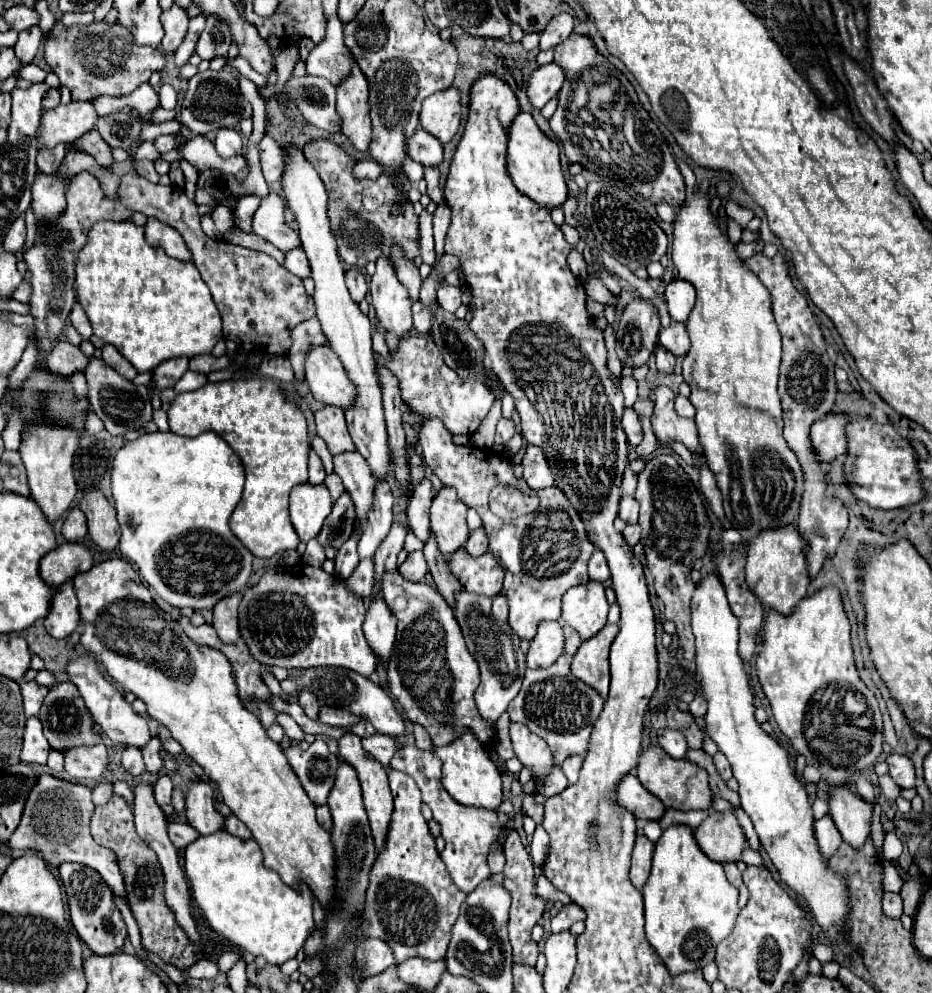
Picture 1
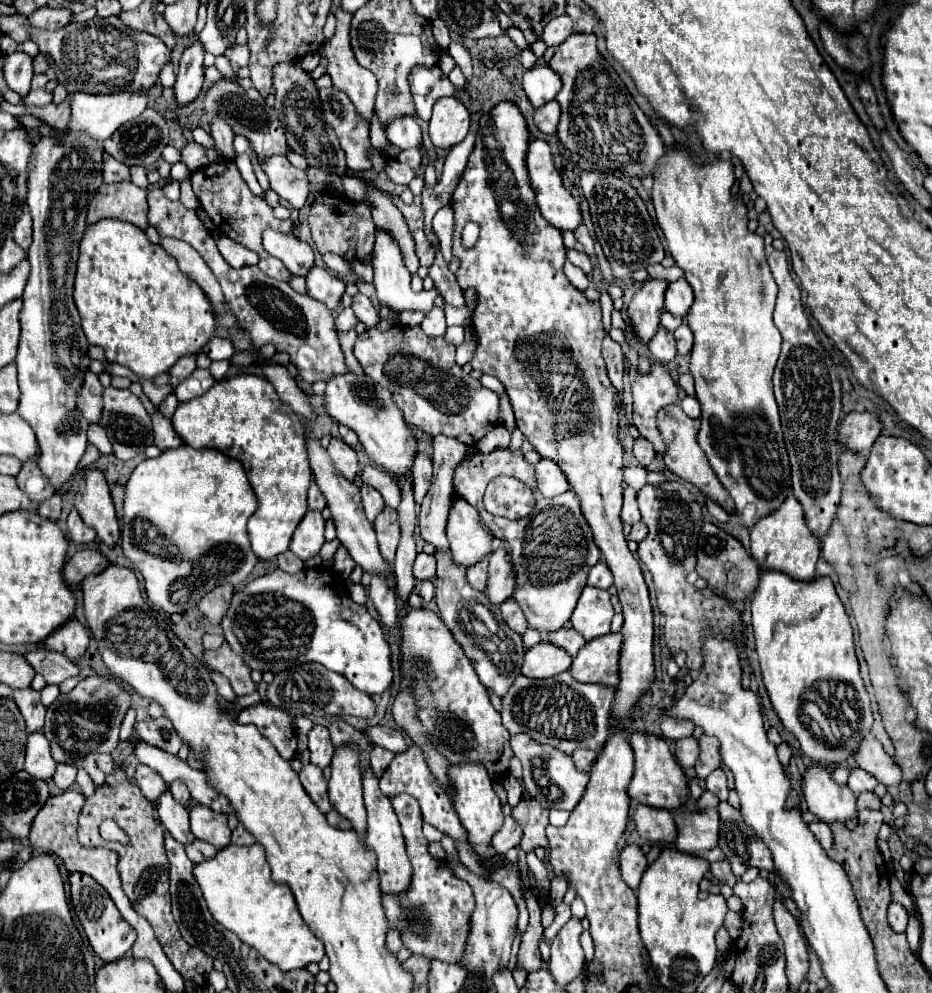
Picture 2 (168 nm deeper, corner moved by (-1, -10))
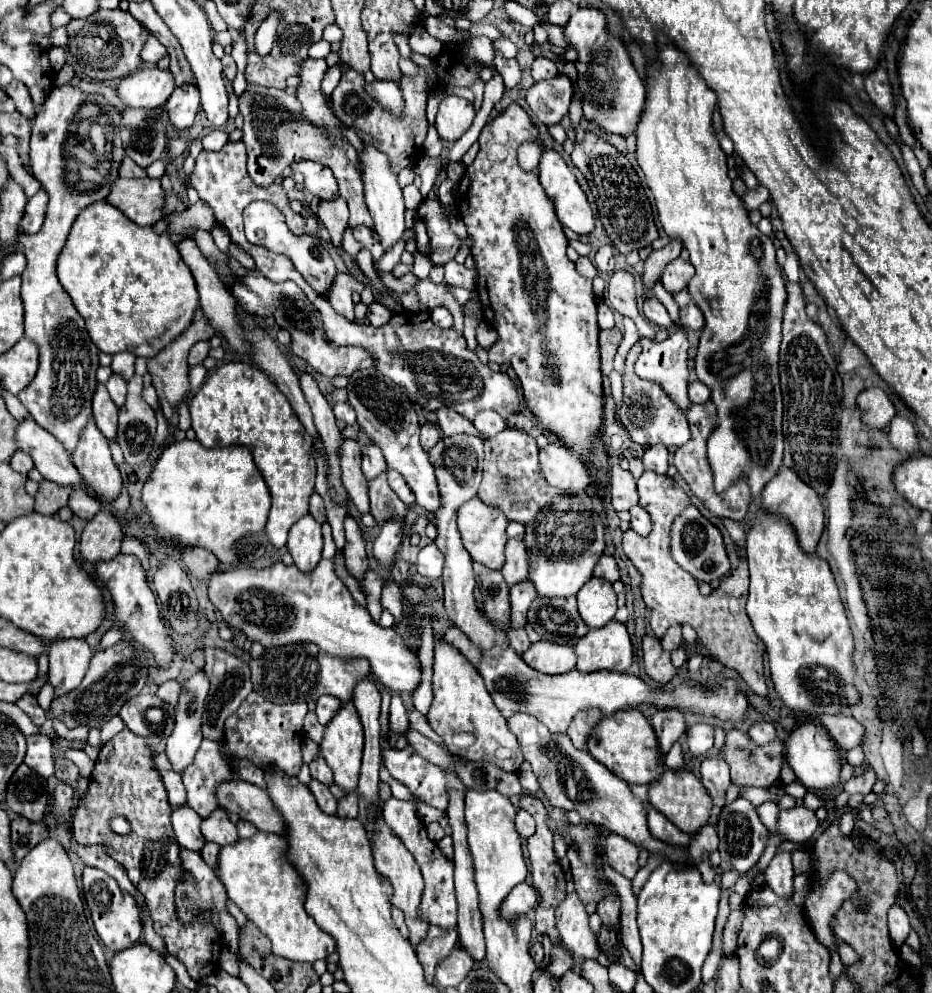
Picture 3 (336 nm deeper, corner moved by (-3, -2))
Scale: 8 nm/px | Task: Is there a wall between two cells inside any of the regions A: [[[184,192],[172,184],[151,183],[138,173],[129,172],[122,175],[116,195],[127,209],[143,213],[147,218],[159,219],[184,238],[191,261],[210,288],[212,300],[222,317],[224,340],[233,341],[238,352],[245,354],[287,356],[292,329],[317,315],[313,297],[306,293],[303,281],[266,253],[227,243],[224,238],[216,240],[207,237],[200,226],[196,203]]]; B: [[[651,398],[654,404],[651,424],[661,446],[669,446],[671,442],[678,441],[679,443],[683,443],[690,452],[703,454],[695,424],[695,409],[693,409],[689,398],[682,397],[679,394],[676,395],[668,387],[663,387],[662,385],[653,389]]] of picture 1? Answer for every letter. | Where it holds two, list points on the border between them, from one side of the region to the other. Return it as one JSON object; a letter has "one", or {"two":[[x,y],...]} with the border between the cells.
{"A":"one","B":{"two":[[677,395],[674,400],[675,412],[680,416],[694,420]]}}

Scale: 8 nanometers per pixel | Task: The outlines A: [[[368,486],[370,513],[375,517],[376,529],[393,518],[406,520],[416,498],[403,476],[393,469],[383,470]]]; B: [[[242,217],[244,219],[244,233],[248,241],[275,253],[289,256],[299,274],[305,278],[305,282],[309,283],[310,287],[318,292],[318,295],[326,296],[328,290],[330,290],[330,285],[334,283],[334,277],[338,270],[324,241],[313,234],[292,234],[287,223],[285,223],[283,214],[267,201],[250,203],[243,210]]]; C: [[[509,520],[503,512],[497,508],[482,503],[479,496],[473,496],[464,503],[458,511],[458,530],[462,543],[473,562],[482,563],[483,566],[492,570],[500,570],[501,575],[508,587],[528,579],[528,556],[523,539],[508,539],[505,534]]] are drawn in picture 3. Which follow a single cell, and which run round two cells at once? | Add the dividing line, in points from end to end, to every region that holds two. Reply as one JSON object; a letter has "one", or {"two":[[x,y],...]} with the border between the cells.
{"A":{"two":[[388,470],[386,473],[387,485],[409,506]]},"B":"one","C":{"two":[[508,539],[504,544],[503,562],[500,570]]}}

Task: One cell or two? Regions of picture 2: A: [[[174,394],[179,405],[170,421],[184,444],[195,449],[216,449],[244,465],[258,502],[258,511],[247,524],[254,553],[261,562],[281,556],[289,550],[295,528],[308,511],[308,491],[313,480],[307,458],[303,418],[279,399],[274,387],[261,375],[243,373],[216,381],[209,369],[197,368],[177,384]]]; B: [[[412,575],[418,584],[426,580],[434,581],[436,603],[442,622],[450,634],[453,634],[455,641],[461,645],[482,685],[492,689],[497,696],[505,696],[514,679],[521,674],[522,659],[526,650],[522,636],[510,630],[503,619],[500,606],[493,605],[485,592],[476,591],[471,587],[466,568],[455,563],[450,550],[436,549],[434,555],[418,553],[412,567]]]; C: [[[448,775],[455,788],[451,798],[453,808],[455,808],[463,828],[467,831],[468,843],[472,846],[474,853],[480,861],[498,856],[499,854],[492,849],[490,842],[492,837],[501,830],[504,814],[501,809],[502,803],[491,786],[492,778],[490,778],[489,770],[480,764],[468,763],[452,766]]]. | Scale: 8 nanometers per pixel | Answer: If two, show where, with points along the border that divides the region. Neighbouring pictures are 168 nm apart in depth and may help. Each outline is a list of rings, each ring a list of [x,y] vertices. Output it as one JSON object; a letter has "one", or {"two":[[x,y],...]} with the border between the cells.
{"A":{"two":[[216,381],[202,394],[179,403]]},"B":{"two":[[434,555],[435,575],[433,580]]},"C":"one"}

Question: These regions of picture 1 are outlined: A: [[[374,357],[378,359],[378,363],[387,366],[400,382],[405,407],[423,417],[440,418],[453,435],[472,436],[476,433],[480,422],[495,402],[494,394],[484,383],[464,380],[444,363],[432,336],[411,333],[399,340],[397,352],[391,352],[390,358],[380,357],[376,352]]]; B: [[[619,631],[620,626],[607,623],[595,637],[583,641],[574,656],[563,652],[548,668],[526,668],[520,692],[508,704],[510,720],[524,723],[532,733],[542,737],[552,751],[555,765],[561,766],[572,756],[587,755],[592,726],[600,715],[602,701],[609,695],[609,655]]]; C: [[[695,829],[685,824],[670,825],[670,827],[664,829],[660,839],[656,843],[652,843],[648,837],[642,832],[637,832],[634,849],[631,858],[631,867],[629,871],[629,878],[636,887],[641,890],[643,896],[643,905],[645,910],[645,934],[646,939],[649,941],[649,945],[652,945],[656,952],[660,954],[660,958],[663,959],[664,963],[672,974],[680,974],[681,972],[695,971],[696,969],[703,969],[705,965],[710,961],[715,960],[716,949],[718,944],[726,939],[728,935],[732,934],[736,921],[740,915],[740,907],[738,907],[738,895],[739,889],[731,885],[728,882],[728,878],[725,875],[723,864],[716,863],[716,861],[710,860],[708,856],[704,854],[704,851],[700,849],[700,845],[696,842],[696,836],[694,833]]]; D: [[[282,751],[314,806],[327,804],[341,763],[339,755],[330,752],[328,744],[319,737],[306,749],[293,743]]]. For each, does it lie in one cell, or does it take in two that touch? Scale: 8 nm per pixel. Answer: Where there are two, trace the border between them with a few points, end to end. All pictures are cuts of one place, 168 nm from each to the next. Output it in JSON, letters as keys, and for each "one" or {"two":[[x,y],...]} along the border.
{"A":"one","B":{"two":[[573,656],[570,672],[592,688],[602,700]]},"C":{"two":[[655,844],[649,874],[643,887],[640,889]]},"D":"one"}

